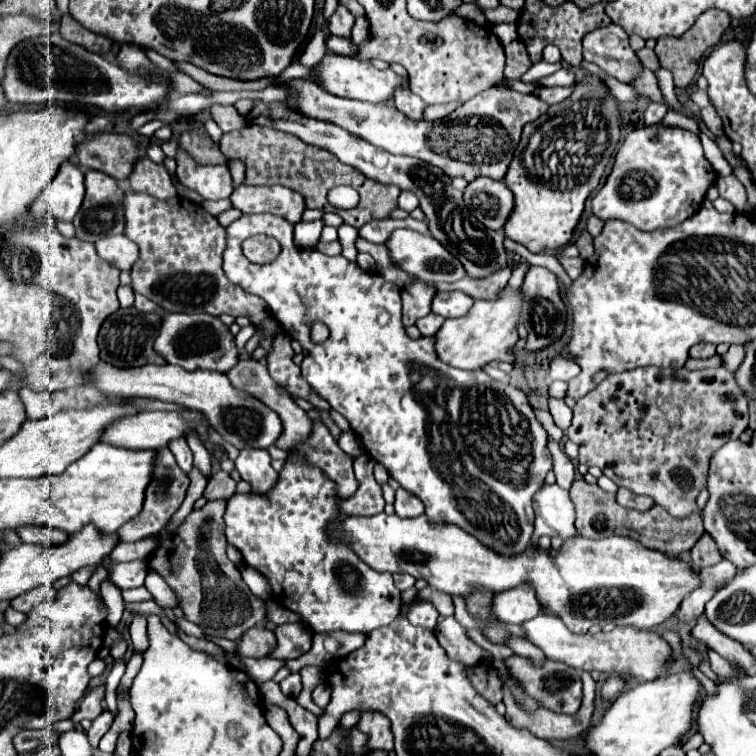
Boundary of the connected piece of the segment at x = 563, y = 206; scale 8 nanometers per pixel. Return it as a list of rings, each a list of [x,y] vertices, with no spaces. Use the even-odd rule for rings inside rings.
[[[587,76],[579,80],[573,88],[571,98],[553,104],[535,122],[529,122],[523,128],[521,142],[515,148],[513,160],[505,174],[505,184],[515,196],[515,212],[511,212],[507,224],[503,226],[505,236],[517,244],[523,244],[533,254],[563,248],[569,242],[571,232],[579,222],[587,196],[599,186],[601,176],[605,174],[605,168],[613,152],[617,150],[619,136],[621,134],[619,134],[617,102],[609,96],[607,88],[597,76]]]

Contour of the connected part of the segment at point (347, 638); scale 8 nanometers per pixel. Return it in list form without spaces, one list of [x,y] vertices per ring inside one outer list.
[[[329,632],[329,634],[315,634],[313,636],[313,646],[309,652],[303,656],[289,660],[285,666],[291,672],[299,672],[305,666],[319,666],[325,668],[337,658],[347,656],[349,652],[357,650],[365,642],[365,634],[355,634],[355,632]]]

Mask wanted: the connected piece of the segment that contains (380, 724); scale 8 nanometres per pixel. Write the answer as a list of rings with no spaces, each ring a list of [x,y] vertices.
[[[363,712],[357,728],[369,736],[369,748],[393,750],[391,724],[387,724],[387,716],[379,716],[379,712]]]

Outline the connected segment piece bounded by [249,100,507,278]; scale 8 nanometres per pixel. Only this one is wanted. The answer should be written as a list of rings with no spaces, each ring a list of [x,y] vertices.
[[[255,100],[253,108],[249,112],[249,122],[295,134],[303,142],[331,152],[343,164],[349,164],[349,166],[361,170],[371,180],[377,180],[381,184],[393,184],[393,186],[399,186],[401,190],[409,190],[409,192],[417,194],[421,210],[425,212],[427,222],[429,222],[429,232],[465,266],[465,270],[471,278],[487,278],[493,272],[507,266],[507,250],[503,246],[503,240],[505,240],[503,234],[485,228],[475,216],[471,216],[471,212],[465,212],[461,192],[451,186],[451,178],[437,166],[431,166],[413,156],[393,156],[387,150],[375,148],[367,140],[339,128],[337,124],[307,118],[305,114],[299,114],[299,112],[287,108],[287,104],[283,104],[283,102]]]

